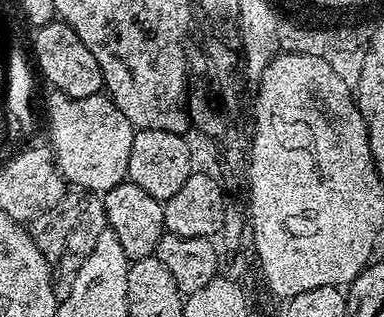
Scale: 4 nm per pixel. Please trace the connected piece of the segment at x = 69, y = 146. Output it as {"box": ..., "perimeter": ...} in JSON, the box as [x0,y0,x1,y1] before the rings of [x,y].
{"box":[49,91,135,195],"perimeter":[[[56,91],[50,92],[49,97],[49,141],[54,162],[61,171],[61,176],[65,178],[70,186],[80,187],[85,191],[92,191],[98,195],[103,195],[108,189],[114,189],[120,181],[126,180],[129,171],[129,160],[131,159],[131,143],[133,142],[133,134],[135,126],[129,122],[127,115],[123,115],[123,111],[119,111],[119,107],[115,107],[115,103],[104,92],[96,93],[90,97],[68,97],[65,93]]]}

